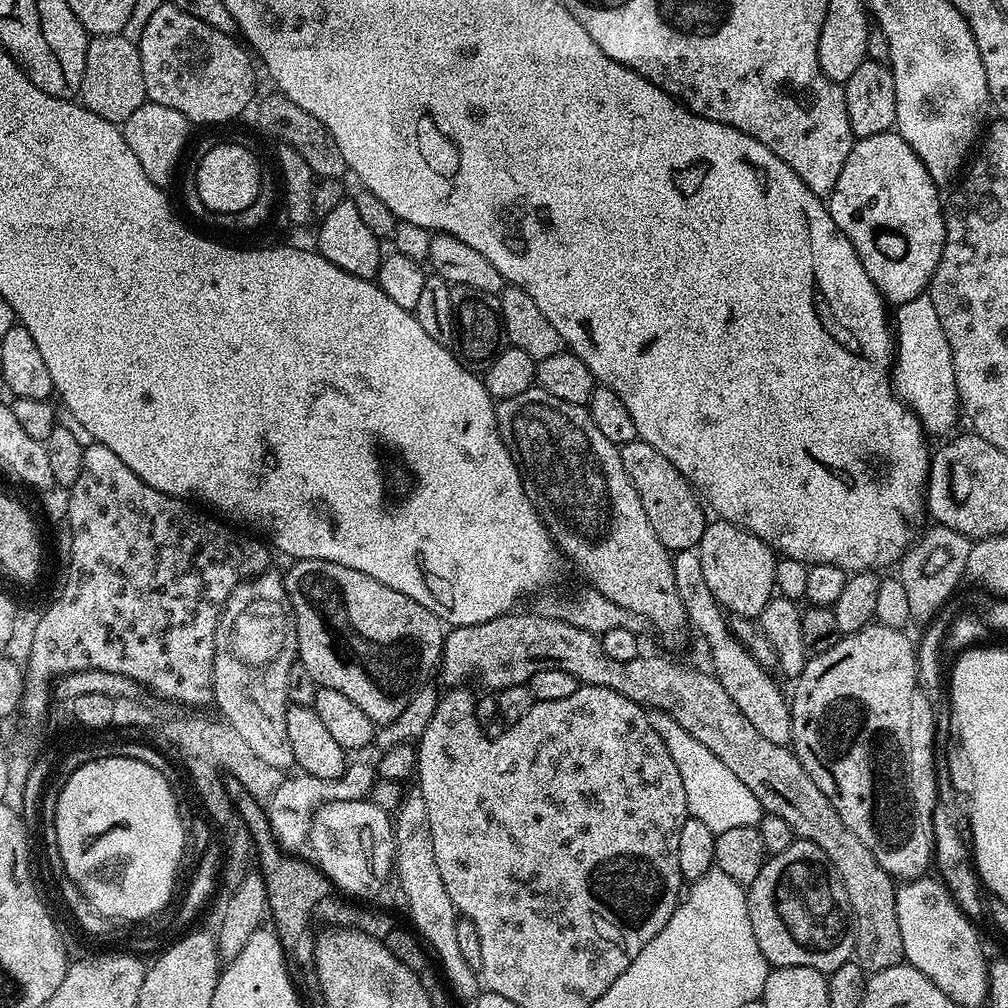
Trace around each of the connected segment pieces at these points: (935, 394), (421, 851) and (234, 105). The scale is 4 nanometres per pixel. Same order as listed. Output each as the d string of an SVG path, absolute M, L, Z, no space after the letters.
M925 294L899 305L894 312L894 363L892 387L896 395L920 418L925 433L940 436L953 431L952 423L958 416L958 390L954 382L954 366L950 342L938 322L932 297Z
M412 790L412 793L409 791L403 797L394 813L394 835L396 837L394 876L395 879L396 876L400 879L400 892L408 903L409 914L412 915L411 927L419 933L423 943L431 949L434 956L436 951L435 959L438 964L440 959L439 967L442 969L447 987L455 995L457 992L462 999L468 1002L475 1001L482 984L478 979L478 972L471 969L469 963L462 958L457 945L455 924L458 913L450 902L450 894L446 894L446 886L442 886L442 874L438 874L438 861L434 858L434 842L430 838L430 814L426 814L426 798L422 798L420 791Z
M174 2L154 9L138 39L145 97L158 106L170 106L170 110L178 110L178 114L185 116L193 125L224 124L242 115L256 92L256 72L252 69L253 57L249 49L239 39L232 39L236 38L202 22L202 18L194 18L194 14L182 10Z

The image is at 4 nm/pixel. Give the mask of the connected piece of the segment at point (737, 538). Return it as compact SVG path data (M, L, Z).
M716 518L713 521L713 524L711 521L705 527L698 545L706 583L725 613L733 612L731 615L736 618L758 618L766 602L770 602L776 592L774 570L778 559L777 553L773 552L766 542L762 542L762 538L758 538L748 529L739 528L737 524L732 524L729 520Z

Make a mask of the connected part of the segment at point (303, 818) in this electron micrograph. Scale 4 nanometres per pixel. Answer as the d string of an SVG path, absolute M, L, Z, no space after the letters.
M349 763L336 780L323 780L307 774L295 775L289 775L281 782L266 805L273 833L281 841L288 840L287 847L292 850L296 850L300 843L302 845L305 843L306 829L312 819L312 813L321 804L329 804L335 800L363 800L369 795L374 783L374 768L371 763L370 765Z

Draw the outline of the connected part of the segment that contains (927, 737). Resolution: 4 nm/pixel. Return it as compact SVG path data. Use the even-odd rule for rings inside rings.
M879 622L868 624L862 630L841 635L840 640L830 646L830 650L817 652L804 665L802 674L795 677L796 689L790 692L790 705L792 709L792 739L790 747L795 752L798 762L814 778L814 786L830 798L834 810L838 810L838 818L846 822L846 826L858 838L862 838L862 846L874 854L878 866L886 870L888 875L897 881L919 880L929 871L934 860L934 841L932 839L932 815L938 799L936 790L936 765L934 763L934 751L932 752L932 740L936 731L936 722L932 714L932 703L928 701L925 689L922 687L920 673L918 671L918 652L912 649L912 640L907 631L899 628L891 628Z

